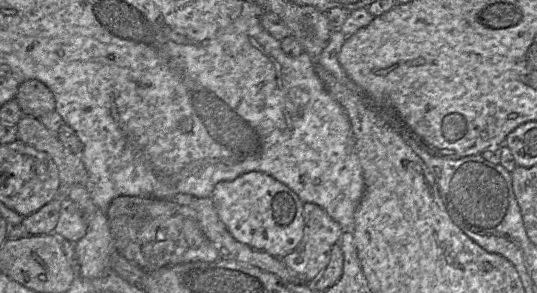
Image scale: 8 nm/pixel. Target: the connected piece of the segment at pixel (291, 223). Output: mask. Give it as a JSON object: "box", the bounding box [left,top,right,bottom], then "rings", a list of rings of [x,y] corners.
{"box":[211,171,303,259],"rings":[[[257,171],[242,174],[232,181],[216,184],[211,195],[221,222],[238,241],[281,259],[292,252],[303,237],[303,205],[283,183]]]}

